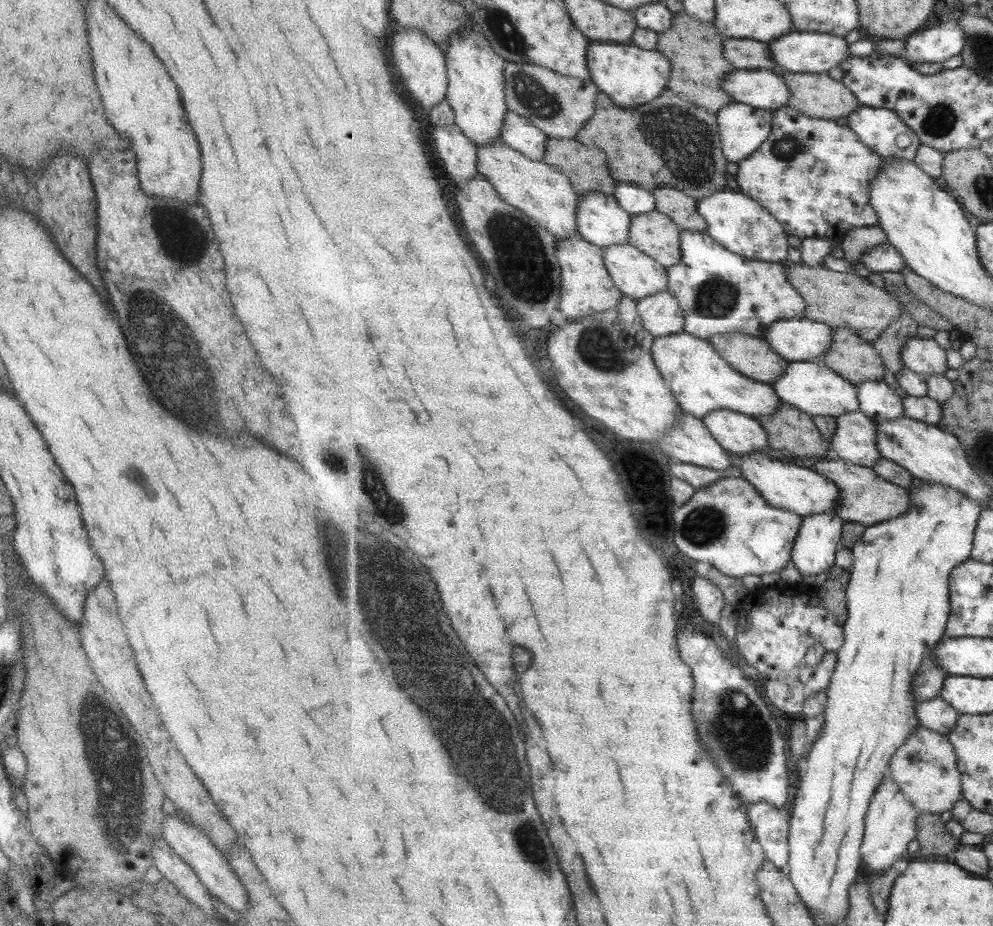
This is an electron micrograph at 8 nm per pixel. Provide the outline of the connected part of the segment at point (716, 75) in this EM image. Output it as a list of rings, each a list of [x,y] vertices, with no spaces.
[[[677,12],[671,28],[666,31],[659,33],[657,50],[671,61],[672,73],[668,88],[715,114],[721,112],[726,104],[734,103],[735,100],[722,89],[722,76],[735,68],[724,57],[725,38],[719,34],[716,25],[692,17],[689,13]]]

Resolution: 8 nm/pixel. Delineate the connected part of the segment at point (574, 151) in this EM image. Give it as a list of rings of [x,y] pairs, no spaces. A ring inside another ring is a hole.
[[[548,137],[542,161],[558,166],[564,175],[572,178],[572,185],[579,195],[589,191],[603,191],[610,195],[613,195],[615,192],[618,181],[611,174],[605,152],[601,152],[597,148],[589,148],[589,146],[585,146],[576,138],[571,140]]]

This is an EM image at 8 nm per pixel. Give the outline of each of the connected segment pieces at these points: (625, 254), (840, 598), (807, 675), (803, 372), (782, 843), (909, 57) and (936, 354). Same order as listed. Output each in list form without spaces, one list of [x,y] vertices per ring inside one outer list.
[[[631,243],[604,248],[606,267],[625,296],[641,300],[668,290],[668,269]]]
[[[837,565],[832,566],[827,572],[826,581],[815,590],[823,607],[833,611],[837,615],[839,624],[843,626],[847,622],[849,614],[847,591],[852,571]]]
[[[827,652],[819,666],[803,664],[796,671],[798,681],[803,684],[805,697],[827,690],[830,687],[834,672],[838,665],[838,653]]]
[[[822,361],[790,362],[782,377],[772,382],[772,385],[783,403],[796,406],[812,417],[838,417],[860,410],[857,385],[831,370]]]
[[[758,802],[747,805],[752,825],[754,826],[758,841],[765,849],[766,858],[774,862],[779,868],[790,862],[790,821],[785,820],[783,812],[770,802]]]
[[[955,18],[947,26],[932,27],[915,33],[906,42],[905,59],[911,65],[916,62],[945,62],[963,52],[967,35]]]
[[[908,338],[902,346],[901,358],[905,367],[924,374],[944,375],[947,372],[947,352],[934,339]]]

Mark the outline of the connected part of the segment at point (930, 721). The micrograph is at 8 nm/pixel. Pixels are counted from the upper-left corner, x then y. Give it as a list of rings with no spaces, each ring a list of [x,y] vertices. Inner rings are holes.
[[[941,696],[919,703],[916,706],[916,713],[921,727],[929,728],[945,736],[951,732],[950,730],[961,716],[961,712],[953,708]]]

